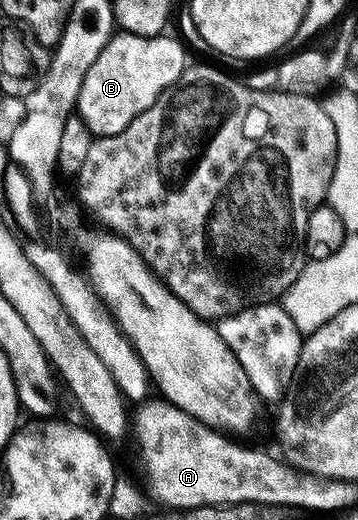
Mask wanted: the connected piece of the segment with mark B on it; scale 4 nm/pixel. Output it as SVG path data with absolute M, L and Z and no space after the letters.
M117 32L106 47L102 47L98 59L90 63L90 71L86 71L86 79L82 79L76 106L93 138L118 135L118 131L138 119L146 107L155 103L182 76L186 68L186 45L183 40L175 37L175 41L168 36L143 37Z

